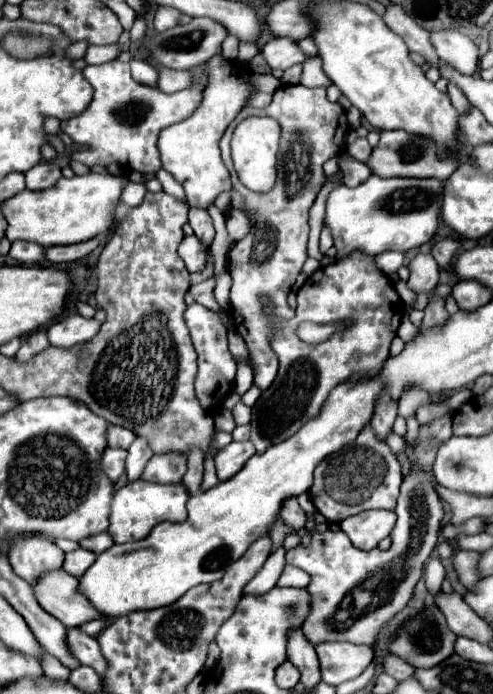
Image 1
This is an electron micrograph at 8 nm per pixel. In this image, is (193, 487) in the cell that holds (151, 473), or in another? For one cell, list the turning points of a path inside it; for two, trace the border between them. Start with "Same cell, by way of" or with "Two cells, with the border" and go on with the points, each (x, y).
Two cells, with the border (181, 483), (181, 480), (183, 479), (185, 472), (187, 471), (188, 455)

